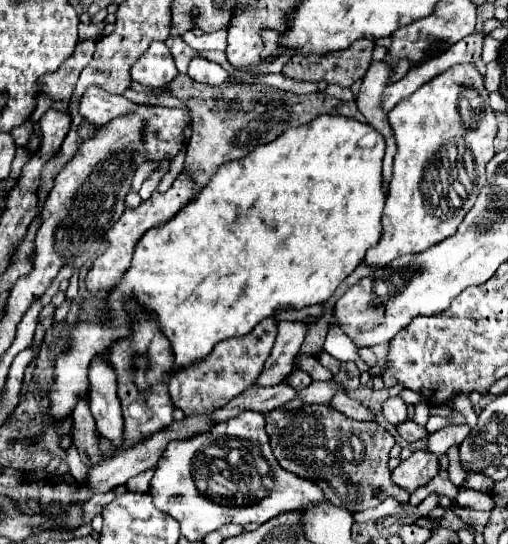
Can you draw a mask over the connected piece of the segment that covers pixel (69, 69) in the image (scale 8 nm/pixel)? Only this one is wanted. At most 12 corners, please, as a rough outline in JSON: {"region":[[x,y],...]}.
{"region":[[79,42],[55,74],[45,74],[45,94],[69,102],[75,78],[87,66],[95,42]]}

